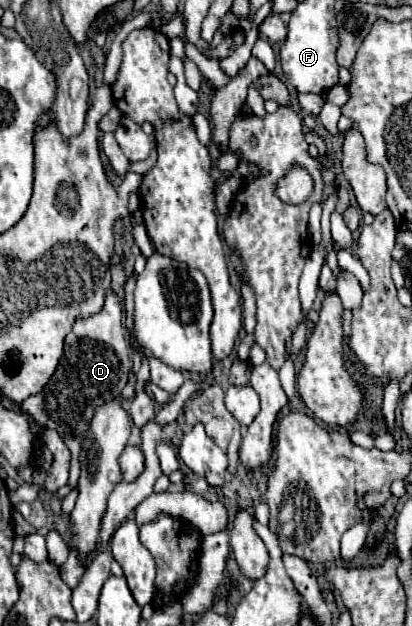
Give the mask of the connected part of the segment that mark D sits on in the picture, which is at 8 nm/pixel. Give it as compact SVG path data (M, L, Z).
M113 291L107 293L103 309L99 313L89 317L77 317L71 333L67 333L65 337L63 357L51 381L41 393L31 395L19 405L39 427L57 429L71 455L79 453L95 407L103 405L107 399L119 397L131 373L131 345L121 317L123 303Z

